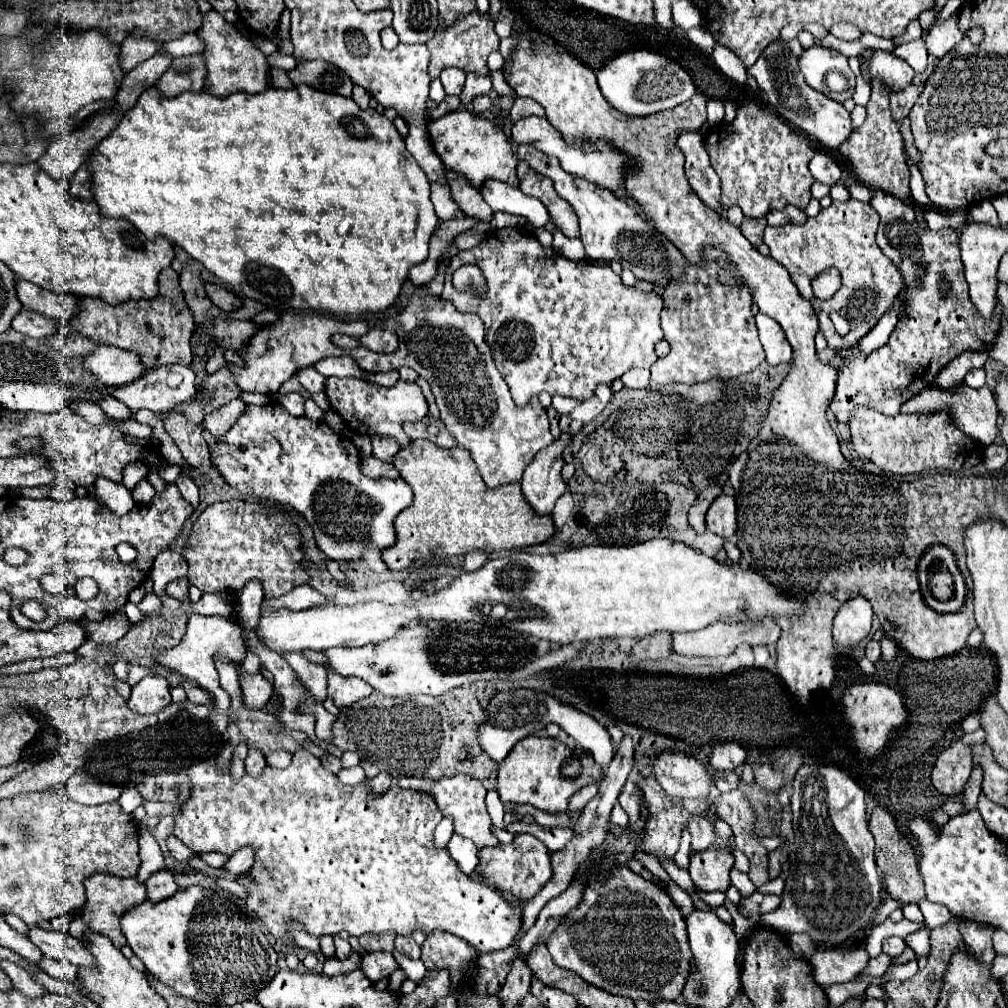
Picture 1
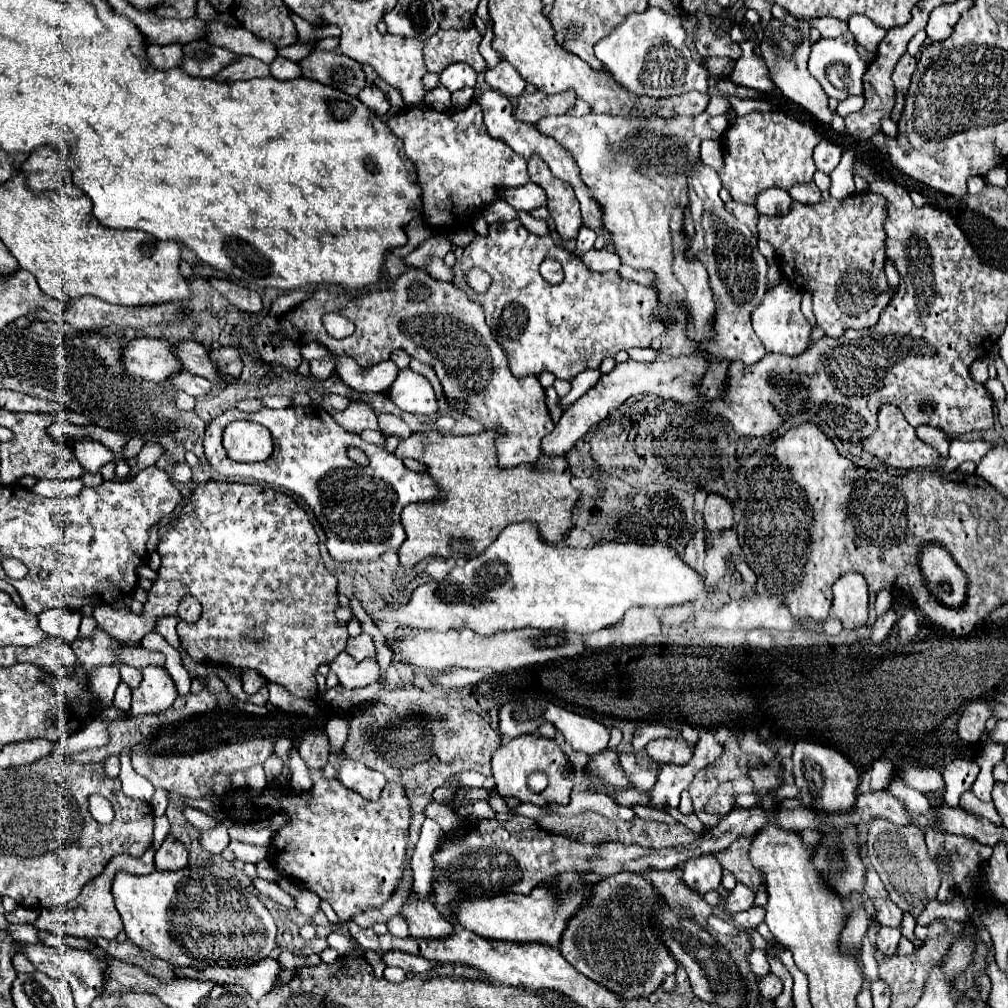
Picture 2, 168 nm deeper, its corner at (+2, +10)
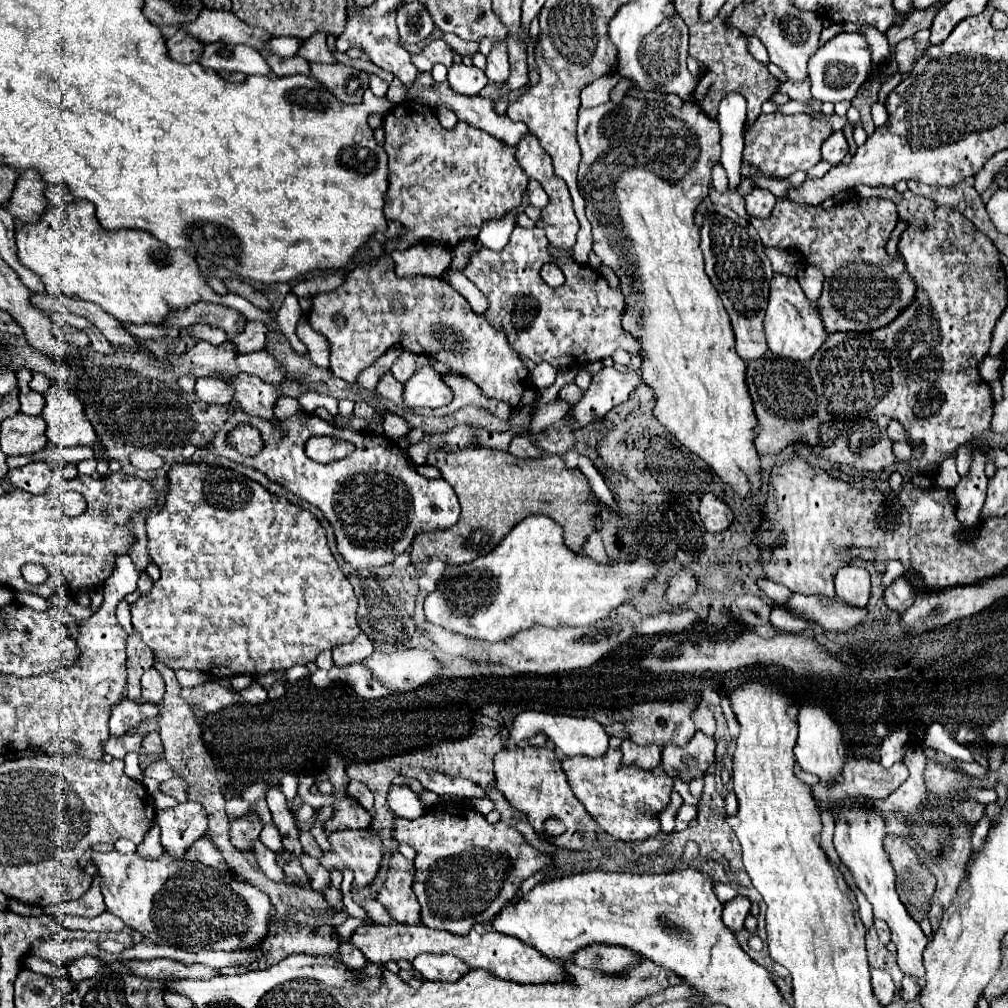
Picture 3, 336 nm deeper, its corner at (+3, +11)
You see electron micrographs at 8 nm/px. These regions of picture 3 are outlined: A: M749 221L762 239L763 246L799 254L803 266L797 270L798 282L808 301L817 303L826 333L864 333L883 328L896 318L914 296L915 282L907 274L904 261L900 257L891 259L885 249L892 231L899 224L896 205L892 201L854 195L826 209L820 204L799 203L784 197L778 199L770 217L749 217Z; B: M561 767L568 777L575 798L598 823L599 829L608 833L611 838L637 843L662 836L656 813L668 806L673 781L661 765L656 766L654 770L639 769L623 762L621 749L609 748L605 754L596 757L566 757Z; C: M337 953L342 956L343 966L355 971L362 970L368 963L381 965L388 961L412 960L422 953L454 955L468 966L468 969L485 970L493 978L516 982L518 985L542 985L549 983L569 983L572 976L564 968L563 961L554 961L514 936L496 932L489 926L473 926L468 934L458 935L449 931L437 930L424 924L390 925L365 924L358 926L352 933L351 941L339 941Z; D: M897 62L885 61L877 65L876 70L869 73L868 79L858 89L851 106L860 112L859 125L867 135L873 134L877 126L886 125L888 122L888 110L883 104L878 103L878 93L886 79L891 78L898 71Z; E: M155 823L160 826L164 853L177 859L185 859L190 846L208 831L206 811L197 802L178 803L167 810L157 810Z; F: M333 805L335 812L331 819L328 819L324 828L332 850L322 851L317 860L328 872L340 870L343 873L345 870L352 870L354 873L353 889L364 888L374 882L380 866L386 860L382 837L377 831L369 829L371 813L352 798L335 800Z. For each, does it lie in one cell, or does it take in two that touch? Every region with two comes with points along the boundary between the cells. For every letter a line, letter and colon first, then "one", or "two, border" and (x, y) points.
A: two, border (803, 266), (815, 265), (822, 273), (822, 288), (817, 302)
B: one
C: two, border (351, 940), (361, 951), (369, 962)
D: two, border (877, 103), (870, 108), (871, 119), (877, 125)
E: one
F: two, border (368, 827), (362, 829), (342, 828), (331, 830), (327, 833)

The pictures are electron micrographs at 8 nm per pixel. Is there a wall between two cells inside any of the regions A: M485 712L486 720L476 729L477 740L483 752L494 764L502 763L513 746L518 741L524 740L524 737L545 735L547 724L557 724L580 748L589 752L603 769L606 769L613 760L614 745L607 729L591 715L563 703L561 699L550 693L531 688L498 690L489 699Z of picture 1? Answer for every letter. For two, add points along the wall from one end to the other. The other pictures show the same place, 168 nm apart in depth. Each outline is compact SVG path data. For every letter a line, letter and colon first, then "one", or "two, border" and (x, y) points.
A: one

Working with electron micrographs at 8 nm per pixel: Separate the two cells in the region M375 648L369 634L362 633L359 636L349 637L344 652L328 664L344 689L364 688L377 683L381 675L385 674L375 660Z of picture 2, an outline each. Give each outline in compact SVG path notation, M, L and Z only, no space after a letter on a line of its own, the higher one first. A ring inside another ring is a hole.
M362 633L359 636L349 637L344 652L351 655L358 662L376 657L376 650L372 637Z
M347 652L340 653L328 665L339 678L339 684L344 689L349 690L364 688L372 683L377 683L381 675L385 674L384 671L381 671L381 667L375 658L368 658L358 662Z

